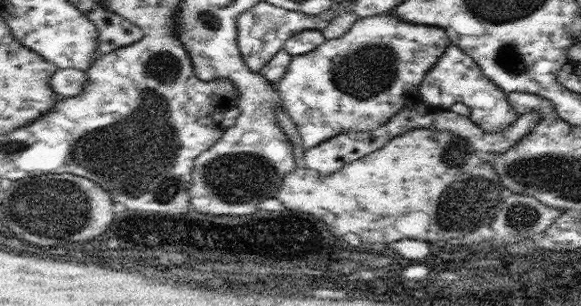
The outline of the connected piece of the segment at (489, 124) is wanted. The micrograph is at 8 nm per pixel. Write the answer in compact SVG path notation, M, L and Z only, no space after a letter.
M449 44L440 60L427 72L419 86L421 101L449 110L454 103L464 103L471 111L470 120L483 131L497 133L507 129L518 118L518 113L511 107L506 94L498 85L486 77L478 63L460 47Z

